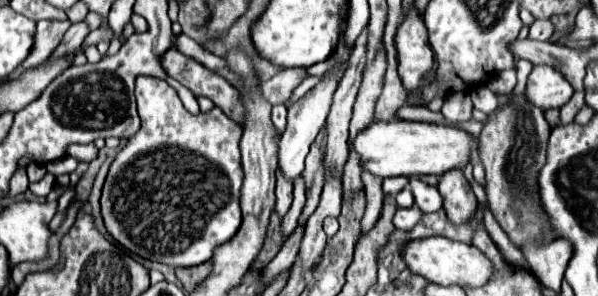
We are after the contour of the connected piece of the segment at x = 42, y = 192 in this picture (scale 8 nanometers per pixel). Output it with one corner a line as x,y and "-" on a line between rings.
46,173
46,177
44,177
42,181
38,181
38,183
32,183
30,189
34,191
34,195
38,195
38,197
46,197
46,195
52,191
52,183
54,183
54,181
56,181
56,177
50,175
50,173

